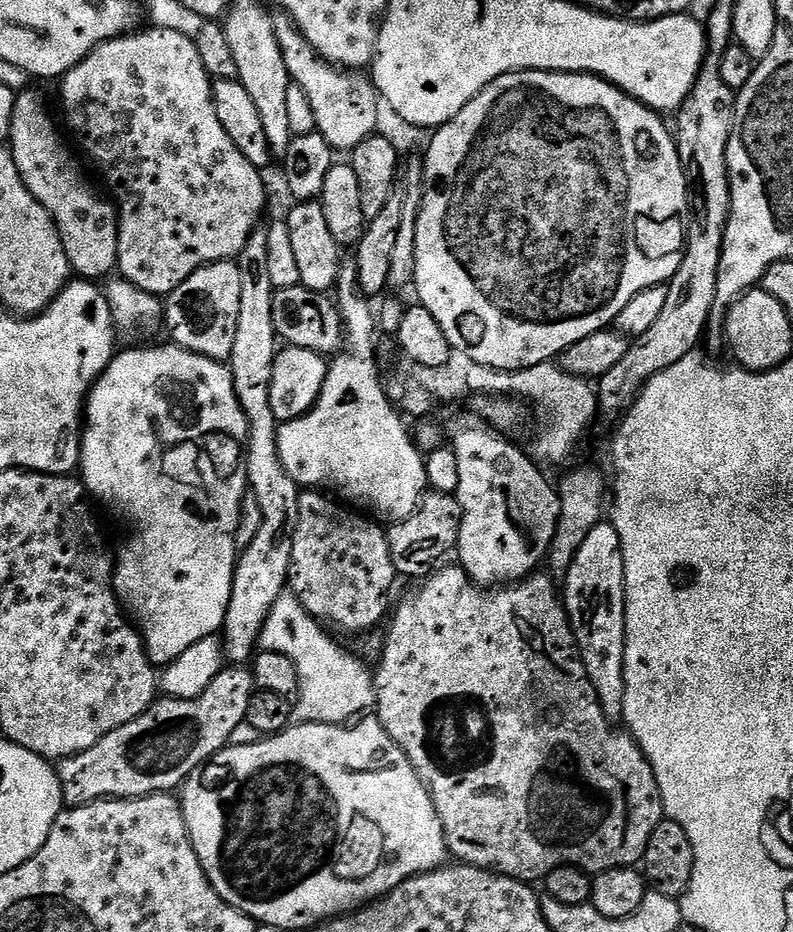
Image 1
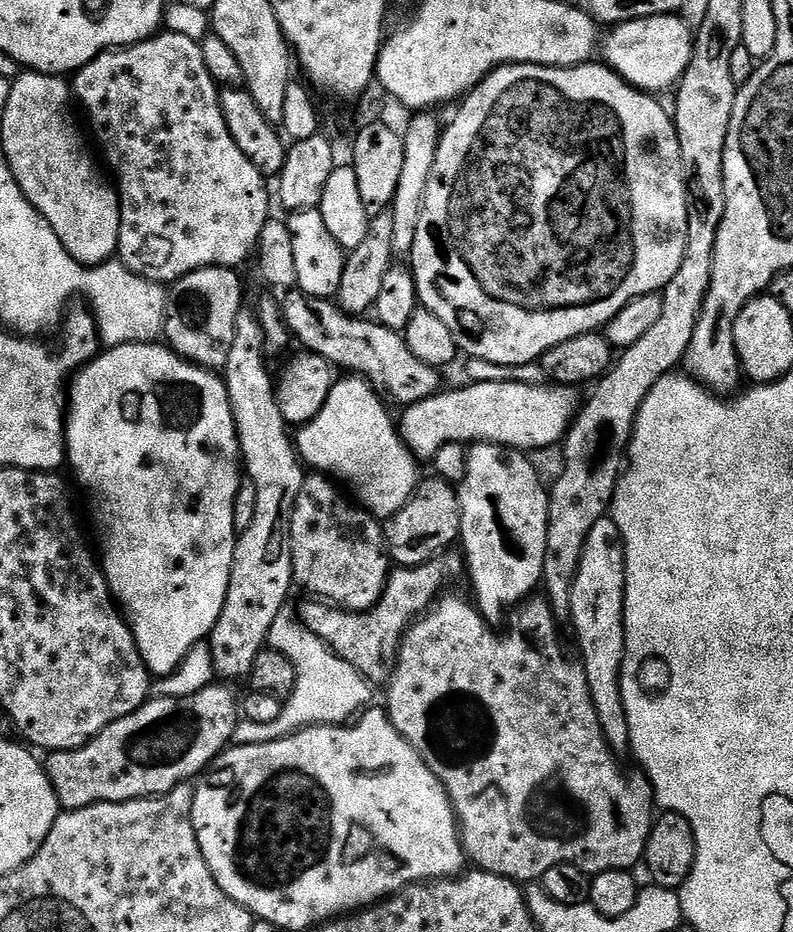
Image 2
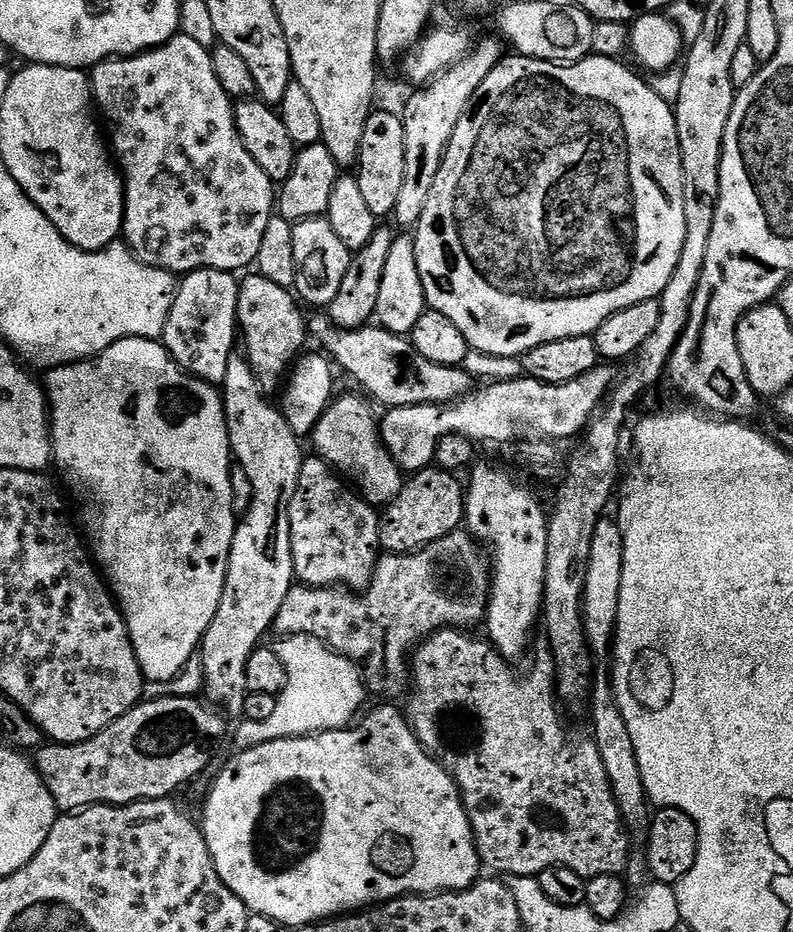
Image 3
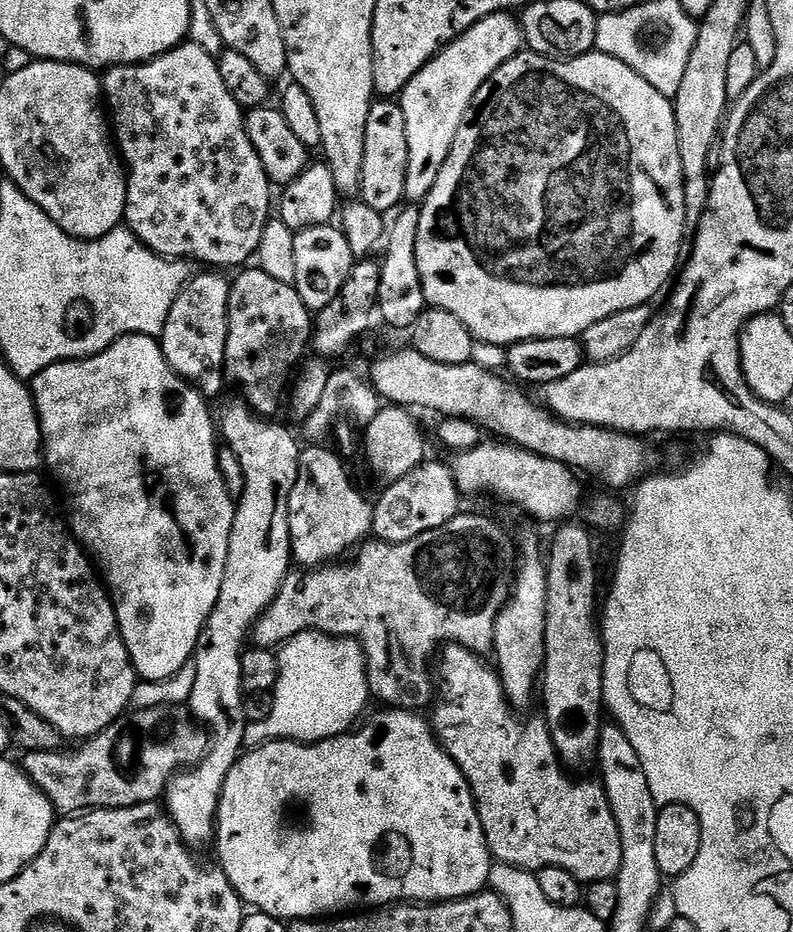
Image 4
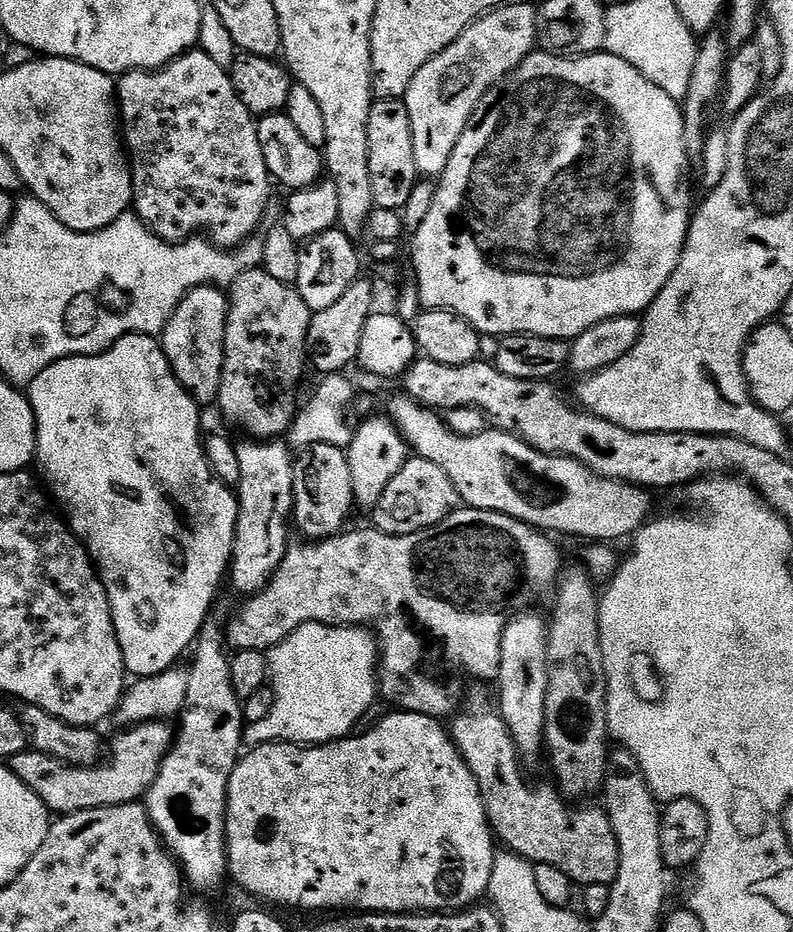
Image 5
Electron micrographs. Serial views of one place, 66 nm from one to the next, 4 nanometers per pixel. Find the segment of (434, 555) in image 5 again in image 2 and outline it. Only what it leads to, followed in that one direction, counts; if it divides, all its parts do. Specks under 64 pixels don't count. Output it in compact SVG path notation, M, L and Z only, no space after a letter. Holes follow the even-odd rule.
M441 554L416 568L397 567L389 575L380 601L369 612L346 612L319 598L305 599L305 604L298 611L299 623L333 652L337 652L343 660L350 662L350 666L354 666L354 670L358 670L369 685L387 685L396 668L396 655L400 652L404 633L436 603L441 593L447 589L444 587L454 583L465 571L465 561L459 555L452 555Z

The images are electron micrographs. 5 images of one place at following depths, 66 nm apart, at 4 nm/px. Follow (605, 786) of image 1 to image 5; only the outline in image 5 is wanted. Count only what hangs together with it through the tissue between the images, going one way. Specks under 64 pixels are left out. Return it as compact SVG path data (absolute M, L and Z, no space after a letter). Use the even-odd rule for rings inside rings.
M472 708L469 712L462 712L451 721L450 735L470 774L474 774L478 782L488 824L495 839L507 851L515 852L533 865L558 866L562 874L570 877L573 885L611 886L618 878L620 851L618 838L614 838L610 818L603 807L573 806L551 783L540 784L537 788L528 784L520 769L522 757L516 751L516 743L512 741L499 711Z

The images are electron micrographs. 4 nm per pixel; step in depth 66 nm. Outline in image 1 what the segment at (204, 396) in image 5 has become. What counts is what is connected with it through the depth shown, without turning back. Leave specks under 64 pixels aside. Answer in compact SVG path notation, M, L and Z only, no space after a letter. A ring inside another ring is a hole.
M235 259L203 264L182 286L170 293L162 308L162 320L168 323L171 343L202 354L211 360L226 362L234 350L234 330L238 330L238 309L242 286Z

